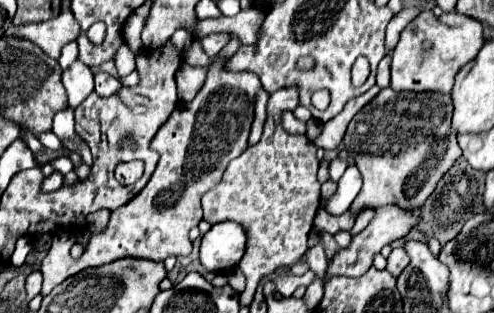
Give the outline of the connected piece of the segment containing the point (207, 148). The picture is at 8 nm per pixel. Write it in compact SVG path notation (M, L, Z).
M230 35L228 45L216 57L208 57L199 42L192 42L184 53L184 61L192 67L208 67L206 81L196 97L190 103L180 103L156 133L152 149L160 153L160 161L152 179L142 193L134 197L134 201L122 205L122 209L116 209L110 215L104 231L94 231L90 235L86 251L80 259L70 257L70 249L76 242L74 233L53 236L52 247L40 265L44 277L40 291L42 297L76 273L122 257L164 261L170 255L190 255L192 243L188 241L188 231L202 221L200 197L220 181L226 165L246 151L254 119L254 99L258 89L262 89L262 83L258 83L254 73L234 73L224 67L226 59L230 59L240 45L238 37Z

